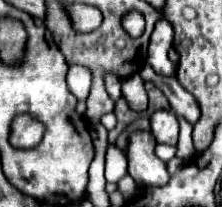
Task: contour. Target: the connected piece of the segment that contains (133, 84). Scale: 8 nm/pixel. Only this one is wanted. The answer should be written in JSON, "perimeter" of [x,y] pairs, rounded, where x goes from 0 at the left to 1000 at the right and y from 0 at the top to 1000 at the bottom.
{"perimeter":[[[622,353],[568,372],[550,391],[550,449],[568,459],[568,478],[586,488],[586,507],[613,527],[613,536],[649,536],[658,527],[658,498],[667,498],[667,469],[658,469],[658,440],[649,440],[649,391]]]}

